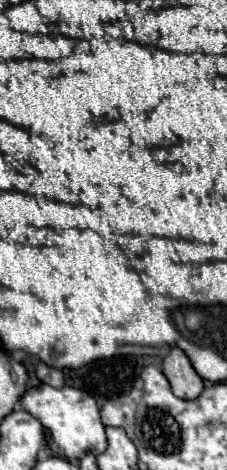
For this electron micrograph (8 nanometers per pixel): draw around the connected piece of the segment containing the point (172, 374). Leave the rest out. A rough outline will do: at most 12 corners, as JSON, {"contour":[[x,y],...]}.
{"contour":[[172,348],[162,360],[174,396],[196,398],[204,388],[188,356]]}

